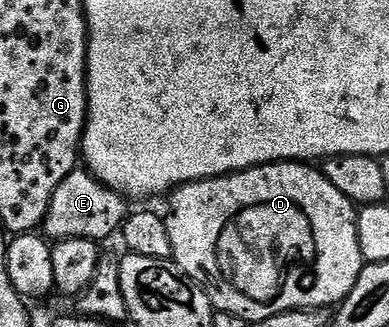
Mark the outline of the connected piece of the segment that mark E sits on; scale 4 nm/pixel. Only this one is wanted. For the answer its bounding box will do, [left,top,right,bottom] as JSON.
[43,167,127,243]

